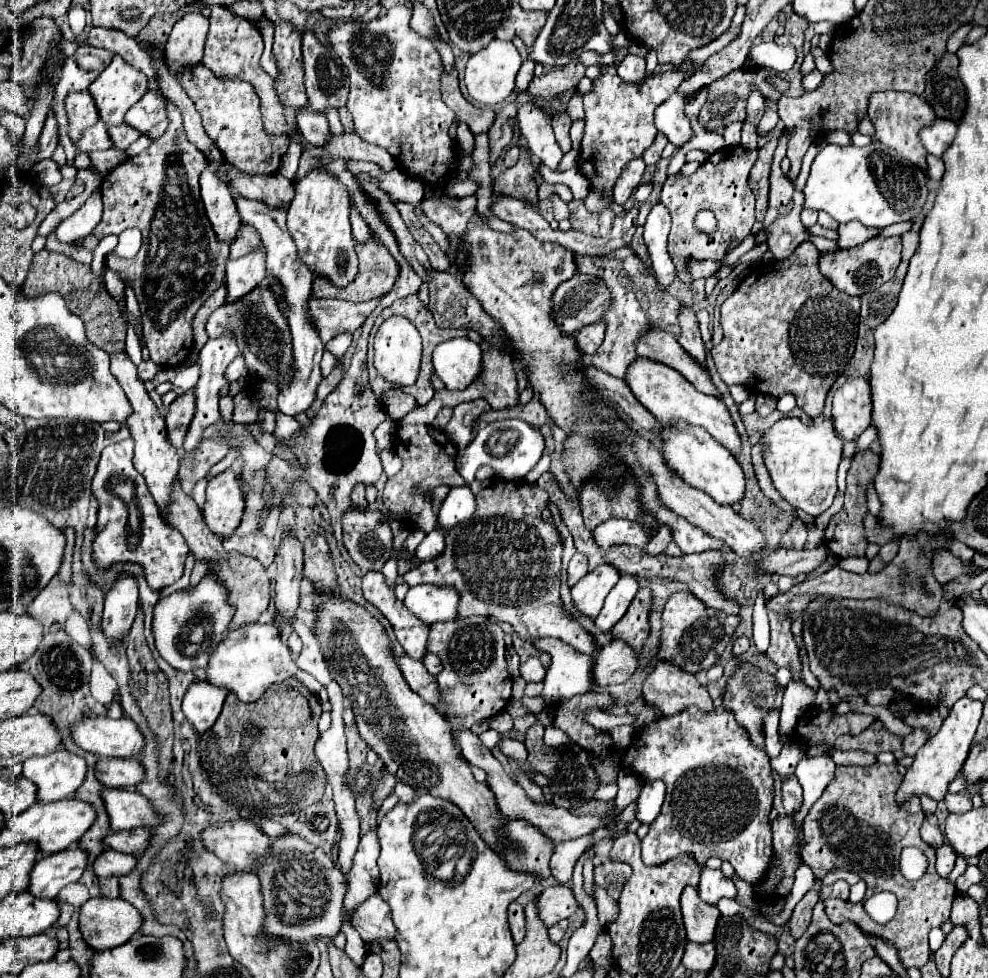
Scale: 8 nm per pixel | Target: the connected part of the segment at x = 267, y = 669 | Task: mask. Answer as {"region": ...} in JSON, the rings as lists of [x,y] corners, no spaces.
{"region":[[[248,623],[236,631],[228,631],[212,653],[206,669],[206,679],[210,683],[234,691],[238,699],[246,703],[260,699],[268,687],[282,683],[288,677],[298,678],[314,694],[322,688],[312,675],[296,667],[290,647],[280,639],[280,629],[274,623]]]}

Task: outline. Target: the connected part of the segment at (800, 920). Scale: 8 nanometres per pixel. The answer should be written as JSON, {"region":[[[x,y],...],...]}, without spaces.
{"region":[[[816,879],[814,887],[800,899],[800,903],[796,905],[794,913],[792,913],[792,919],[790,919],[790,933],[798,939],[802,937],[802,933],[808,929],[808,923],[812,919],[812,907],[816,905],[818,901],[818,891],[822,887],[822,881]]]}

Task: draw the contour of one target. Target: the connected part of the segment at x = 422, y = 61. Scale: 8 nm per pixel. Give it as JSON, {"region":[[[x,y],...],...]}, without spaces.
{"region":[[[394,5],[394,7],[388,9],[388,13],[386,13],[384,17],[376,17],[374,21],[370,21],[370,23],[366,23],[366,25],[358,25],[358,23],[354,23],[354,21],[338,23],[336,27],[330,29],[328,35],[330,35],[330,45],[336,49],[336,53],[342,57],[344,65],[346,65],[348,71],[350,71],[350,97],[348,97],[346,107],[348,107],[348,111],[350,111],[352,117],[354,117],[354,129],[356,129],[356,133],[358,133],[366,143],[374,143],[374,145],[378,145],[378,147],[384,147],[384,149],[396,159],[398,167],[400,167],[404,173],[408,173],[408,175],[412,175],[412,177],[418,177],[418,179],[424,181],[424,183],[438,183],[438,181],[450,179],[450,177],[452,177],[452,169],[456,167],[456,155],[454,155],[454,153],[456,153],[456,151],[454,151],[456,141],[448,135],[448,131],[450,131],[452,121],[454,121],[456,115],[452,115],[450,107],[448,107],[448,105],[442,101],[442,97],[440,97],[440,69],[442,69],[440,55],[438,55],[438,51],[434,49],[434,45],[432,45],[428,39],[420,37],[416,31],[412,31],[412,29],[408,27],[410,17],[412,17],[412,9],[410,9],[410,7],[406,7],[406,5]]]}

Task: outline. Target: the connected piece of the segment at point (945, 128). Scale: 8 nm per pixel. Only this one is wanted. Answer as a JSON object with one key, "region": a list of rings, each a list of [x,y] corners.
{"region":[[[936,117],[932,125],[920,129],[920,141],[924,143],[924,149],[936,157],[940,157],[946,151],[954,135],[956,135],[956,123],[940,117]]]}

